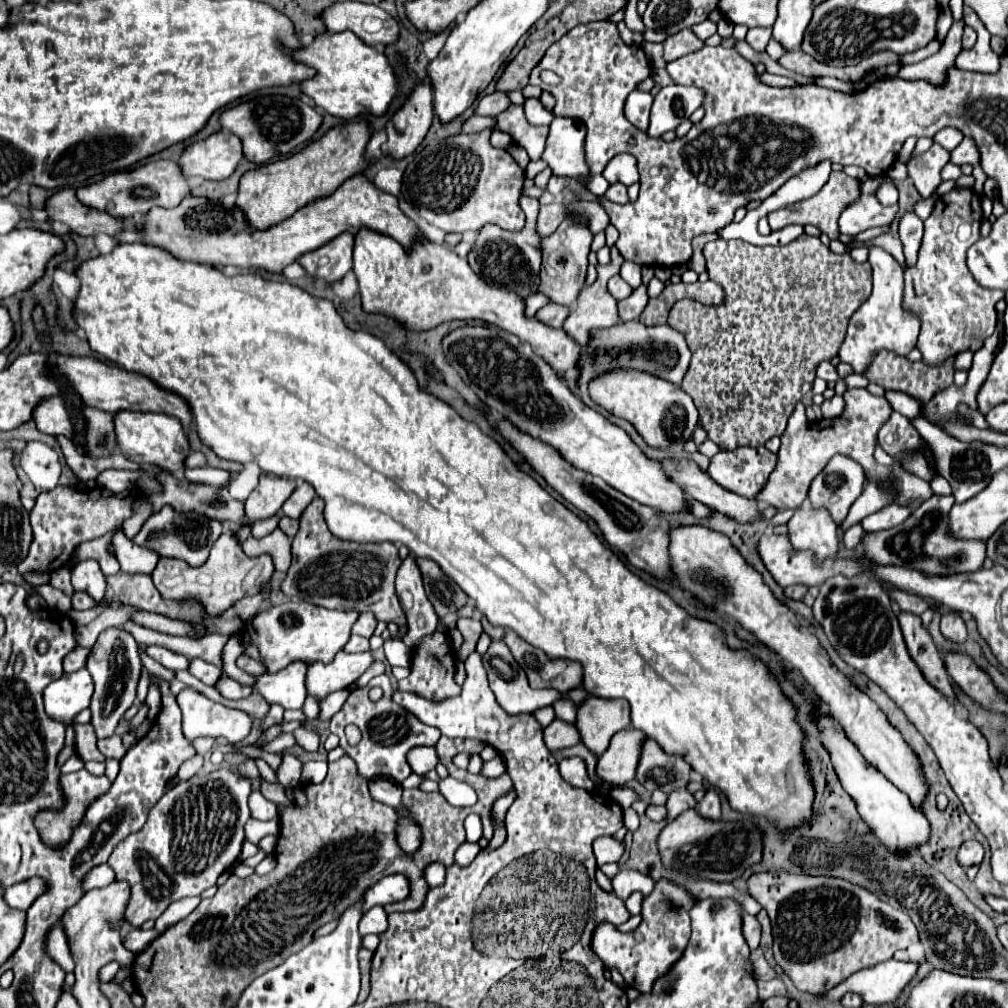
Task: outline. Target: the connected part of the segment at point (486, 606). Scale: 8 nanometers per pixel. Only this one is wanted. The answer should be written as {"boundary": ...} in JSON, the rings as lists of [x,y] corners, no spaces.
{"boundary":[[[121,243],[113,249],[113,253],[85,261],[77,271],[77,277],[81,279],[81,291],[75,301],[73,317],[85,331],[91,349],[121,365],[123,369],[141,373],[155,381],[155,385],[159,385],[161,389],[185,399],[191,407],[201,443],[213,449],[217,457],[237,463],[257,463],[259,469],[267,475],[285,479],[299,477],[307,481],[315,489],[317,497],[323,499],[325,523],[329,531],[339,539],[357,543],[399,541],[409,547],[415,557],[433,559],[443,569],[443,573],[447,573],[471,599],[475,599],[477,609],[493,625],[513,629],[519,637],[545,651],[545,655],[551,659],[579,661],[583,665],[583,687],[589,695],[603,699],[627,699],[631,705],[631,725],[643,731],[649,739],[655,739],[659,745],[663,745],[667,753],[683,753],[689,765],[699,771],[705,781],[727,795],[735,811],[767,815],[769,819],[779,821],[779,829],[783,829],[783,825],[795,825],[795,821],[803,821],[803,817],[811,815],[813,785],[811,777],[807,777],[807,763],[803,761],[801,749],[805,733],[795,723],[795,709],[791,701],[783,697],[777,681],[771,677],[767,667],[745,649],[729,649],[725,633],[717,625],[689,617],[685,609],[675,605],[675,601],[667,593],[659,591],[653,585],[647,585],[641,577],[631,573],[625,563],[597,539],[597,535],[585,521],[581,521],[573,511],[555,501],[533,477],[517,469],[493,437],[485,435],[475,423],[465,421],[445,401],[419,389],[419,383],[409,365],[403,363],[379,337],[367,331],[351,331],[349,327],[345,327],[331,301],[317,299],[291,283],[265,281],[261,275],[253,273],[227,277],[211,265],[181,261],[161,247],[141,243]]]}

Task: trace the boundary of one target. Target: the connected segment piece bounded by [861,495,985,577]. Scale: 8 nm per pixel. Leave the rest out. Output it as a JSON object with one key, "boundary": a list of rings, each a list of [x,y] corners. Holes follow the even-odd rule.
{"boundary":[[[933,495],[931,501],[925,501],[923,505],[915,507],[911,517],[903,525],[899,525],[897,529],[885,535],[889,545],[871,545],[871,533],[865,533],[861,539],[863,555],[877,565],[909,565],[909,569],[917,569],[925,575],[939,575],[939,577],[957,575],[963,571],[979,571],[985,561],[985,543],[961,541],[957,537],[951,537],[947,519],[953,505],[955,505],[955,497]],[[929,525],[941,525],[941,529],[945,529],[945,539],[941,539],[941,529],[929,529]]]}

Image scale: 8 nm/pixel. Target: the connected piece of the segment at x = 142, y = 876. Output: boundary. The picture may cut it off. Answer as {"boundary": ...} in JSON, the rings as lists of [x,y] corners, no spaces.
{"boundary":[[[223,767],[223,777],[203,775],[195,777],[195,785],[179,783],[169,789],[151,809],[147,823],[139,833],[133,833],[119,843],[119,849],[111,853],[109,865],[117,873],[117,881],[127,881],[131,887],[131,897],[123,913],[123,921],[133,927],[141,927],[145,921],[155,921],[173,901],[187,895],[201,895],[205,889],[213,887],[223,871],[227,871],[241,855],[241,845],[245,841],[245,823],[249,821],[247,799],[251,795],[251,781],[247,777],[235,775]]]}

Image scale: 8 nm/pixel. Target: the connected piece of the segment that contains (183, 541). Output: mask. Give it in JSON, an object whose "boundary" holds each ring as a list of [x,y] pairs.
{"boundary":[[[163,507],[159,513],[151,515],[141,531],[135,535],[135,543],[155,549],[165,557],[175,557],[175,559],[183,559],[187,563],[191,563],[193,567],[201,567],[207,557],[209,551],[213,547],[213,543],[217,541],[217,537],[221,535],[221,523],[219,521],[207,521],[205,517],[189,517],[189,515],[179,515],[175,513],[171,507]]]}

